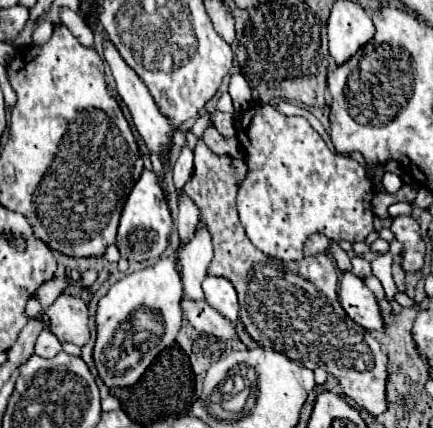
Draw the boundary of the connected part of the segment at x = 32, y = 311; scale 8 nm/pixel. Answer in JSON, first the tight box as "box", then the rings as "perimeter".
{"box":[25,296,47,324],"perimeter":[[[31,296],[31,298],[27,300],[25,310],[27,310],[27,316],[29,316],[29,318],[31,318],[31,316],[43,316],[43,322],[47,324],[47,316],[43,314],[43,306],[37,302],[37,298],[35,298],[35,296]]]}

